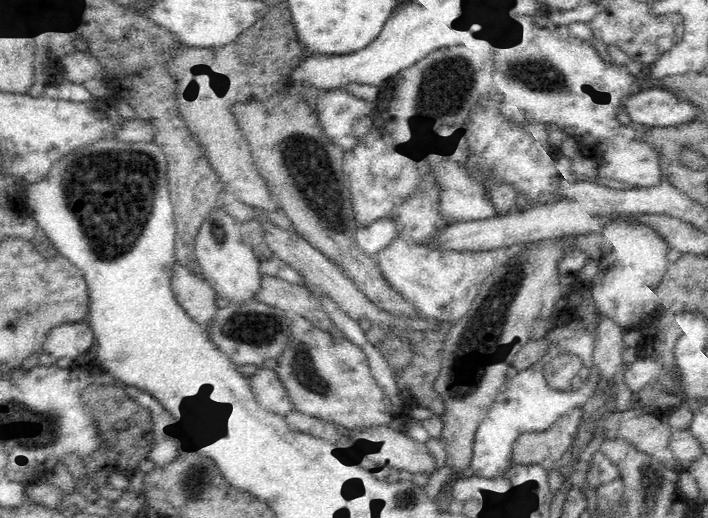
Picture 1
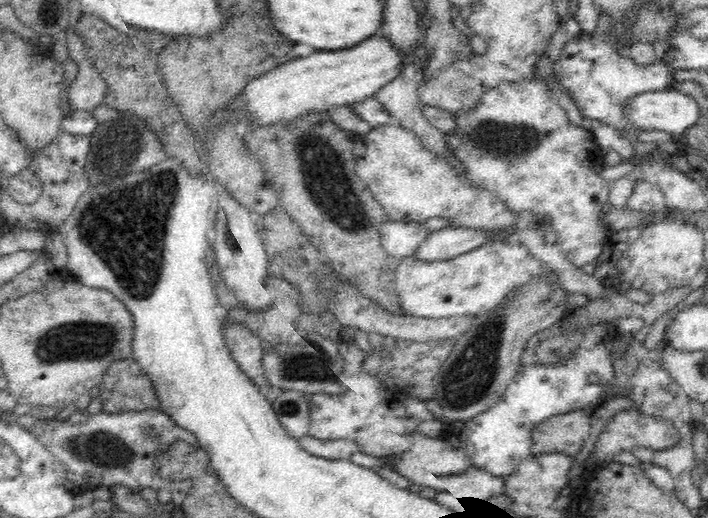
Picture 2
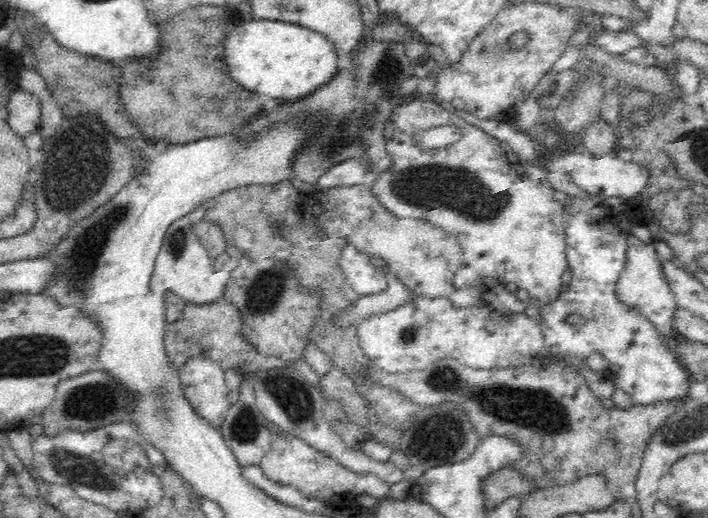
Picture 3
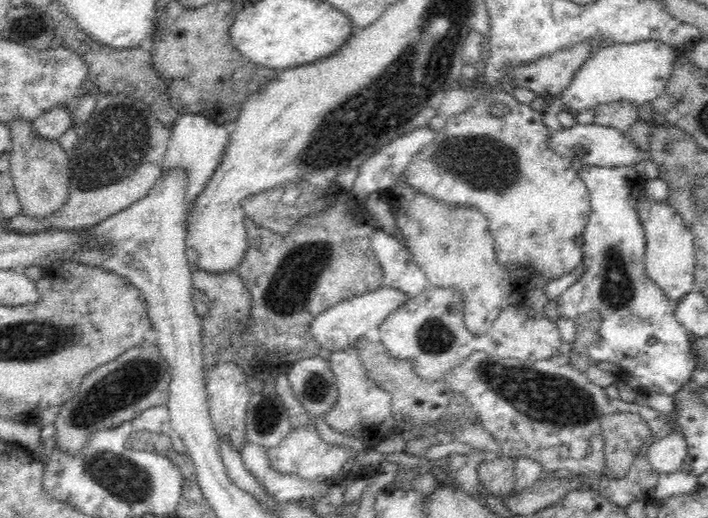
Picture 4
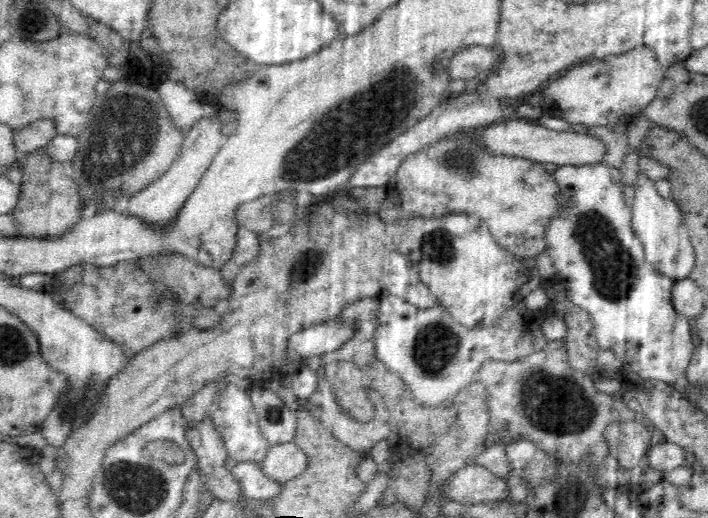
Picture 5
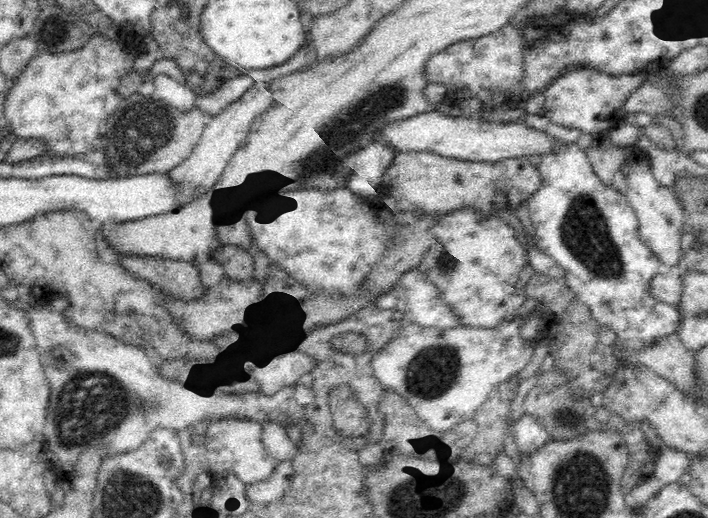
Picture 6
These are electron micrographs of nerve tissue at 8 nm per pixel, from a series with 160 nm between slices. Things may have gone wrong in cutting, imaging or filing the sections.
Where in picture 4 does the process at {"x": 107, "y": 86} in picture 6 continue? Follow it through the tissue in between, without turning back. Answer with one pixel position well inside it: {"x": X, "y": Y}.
{"x": 15, "y": 82}

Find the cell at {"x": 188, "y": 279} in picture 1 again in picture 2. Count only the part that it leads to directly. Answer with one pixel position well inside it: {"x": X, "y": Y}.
{"x": 247, "y": 351}

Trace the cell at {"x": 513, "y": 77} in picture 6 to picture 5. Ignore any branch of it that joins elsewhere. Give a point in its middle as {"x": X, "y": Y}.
{"x": 466, "y": 65}

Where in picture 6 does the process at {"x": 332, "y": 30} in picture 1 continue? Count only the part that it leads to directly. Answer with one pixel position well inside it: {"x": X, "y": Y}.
{"x": 259, "y": 28}

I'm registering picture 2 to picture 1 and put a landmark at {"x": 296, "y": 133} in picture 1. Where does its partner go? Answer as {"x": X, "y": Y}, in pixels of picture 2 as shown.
{"x": 303, "y": 129}

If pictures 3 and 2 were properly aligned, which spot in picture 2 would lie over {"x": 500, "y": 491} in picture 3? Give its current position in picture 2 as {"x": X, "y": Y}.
{"x": 539, "y": 437}

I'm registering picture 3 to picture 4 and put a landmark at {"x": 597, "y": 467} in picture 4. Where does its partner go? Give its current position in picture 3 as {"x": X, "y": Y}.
{"x": 577, "y": 491}

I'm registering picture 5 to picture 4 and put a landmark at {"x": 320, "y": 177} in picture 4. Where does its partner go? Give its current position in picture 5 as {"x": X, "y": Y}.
{"x": 319, "y": 175}

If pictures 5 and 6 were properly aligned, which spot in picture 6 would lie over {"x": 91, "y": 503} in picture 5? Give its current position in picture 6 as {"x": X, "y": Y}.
{"x": 94, "y": 505}

